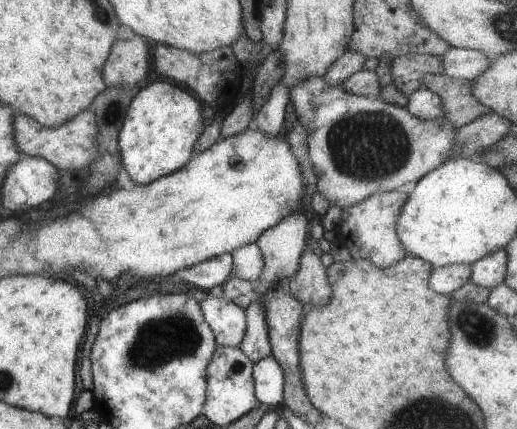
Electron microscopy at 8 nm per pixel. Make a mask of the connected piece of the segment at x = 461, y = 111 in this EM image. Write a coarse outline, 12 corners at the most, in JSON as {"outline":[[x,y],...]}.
{"outline":[[427,74],[423,87],[440,96],[456,129],[492,112],[469,80]]}

